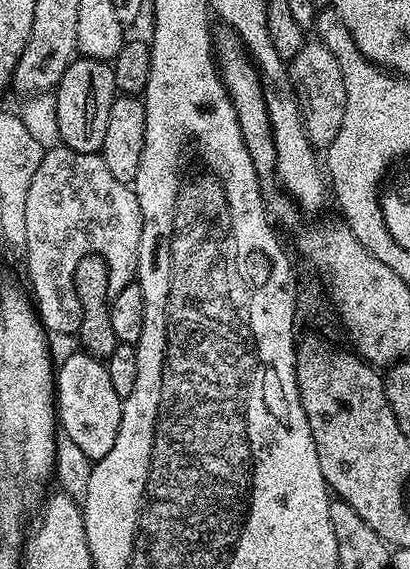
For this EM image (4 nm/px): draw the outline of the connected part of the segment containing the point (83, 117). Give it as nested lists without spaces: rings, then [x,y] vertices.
[[[75,58],[68,69],[64,69],[64,77],[60,77],[53,92],[56,121],[60,124],[61,146],[76,153],[99,154],[104,145],[104,132],[108,129],[108,113],[112,113],[112,105],[118,94],[114,69],[107,60]]]

